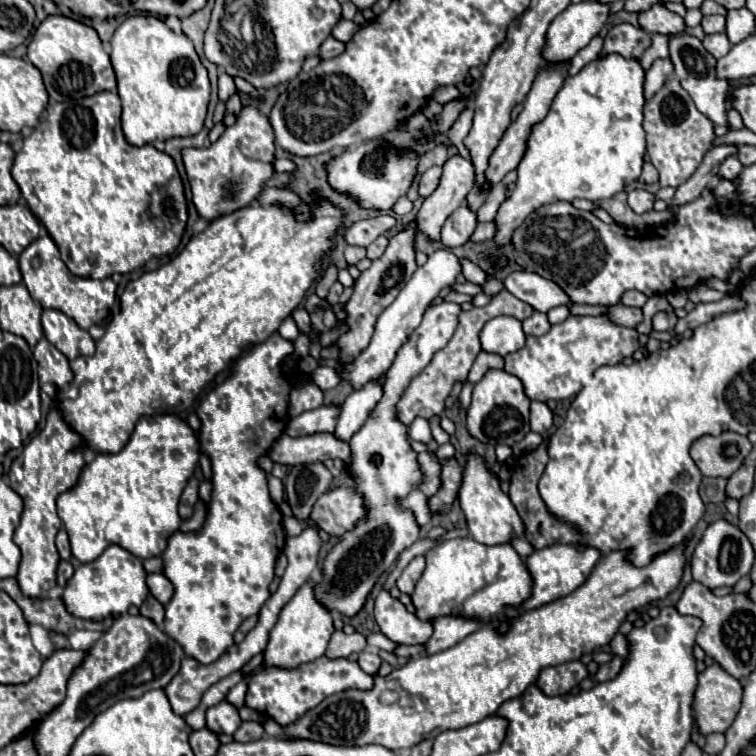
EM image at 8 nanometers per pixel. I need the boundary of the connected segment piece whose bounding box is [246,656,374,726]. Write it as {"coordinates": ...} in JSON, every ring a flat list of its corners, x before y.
{"coordinates":[[318,658,308,664,300,664,296,668,266,668,252,676,246,694,246,706,258,710,262,716,276,720,278,724,294,724,300,720,310,708,316,708,326,696,344,692,344,690,370,690,374,686,374,678,366,674,356,662,348,658,328,660]]}

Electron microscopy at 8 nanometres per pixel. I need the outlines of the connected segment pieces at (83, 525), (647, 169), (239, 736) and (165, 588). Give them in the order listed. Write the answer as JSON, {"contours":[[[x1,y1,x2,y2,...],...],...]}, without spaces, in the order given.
{"contours":[[[154,414,154,416,142,416,142,418,138,420,138,424,136,424,136,430,134,430,132,438,128,440,128,444,126,444,118,454,104,454,104,452,96,454,96,456,94,456,94,460,90,460,90,462,84,466,84,470,82,470,82,474,80,474,78,484,76,484,70,492,64,492,64,494,58,498,58,516,62,518,64,528,66,528,68,536,70,536,72,556,74,556,78,562,92,562,92,560,96,560,96,558,98,558,98,556,100,556,100,554,102,554,110,544,118,544,118,546,126,548,128,552,132,552,132,554,134,554,136,558,140,558,140,560,150,558,150,556,160,556,160,554,166,550,168,538,170,538,170,536,178,530,178,526,180,526,178,502,180,502,180,496,182,496,182,492,184,492,184,488,186,488,188,478,192,476,192,472,194,472,194,468,196,468,196,464,198,464,198,458,200,458,198,438,196,438,194,430,192,430,192,428,190,428,182,418,178,418,176,414]],[[650,162,644,164,644,170,642,170,638,182,640,182,642,186,654,186,654,184,658,184,658,172,656,172,656,168,654,168]],[[242,722,240,728,234,732,236,742,252,742,264,736,264,728,260,722]],[[160,572,160,574,148,574,146,584,148,584,152,596,154,596,160,604,168,604,168,602,170,602,170,598,172,598,172,594,174,594,174,586,172,586,172,582,170,582,162,572]]]}

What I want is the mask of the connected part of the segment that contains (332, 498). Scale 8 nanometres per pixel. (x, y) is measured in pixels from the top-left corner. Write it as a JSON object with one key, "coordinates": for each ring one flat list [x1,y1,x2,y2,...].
{"coordinates":[[346,484,336,488,334,492,324,492,312,510,312,520,318,522,318,526,328,532,334,538,344,536,364,520,368,508,364,504,362,492,358,492,356,484]]}

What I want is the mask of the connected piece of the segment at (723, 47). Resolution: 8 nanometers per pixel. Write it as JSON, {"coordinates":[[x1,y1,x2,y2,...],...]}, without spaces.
{"coordinates":[[724,32,706,36,706,38,702,40,702,44,704,44,704,48,706,48,716,60,722,58,722,56,726,56,726,54,730,52,730,48,732,48,732,44,728,42,728,36,726,36]]}

